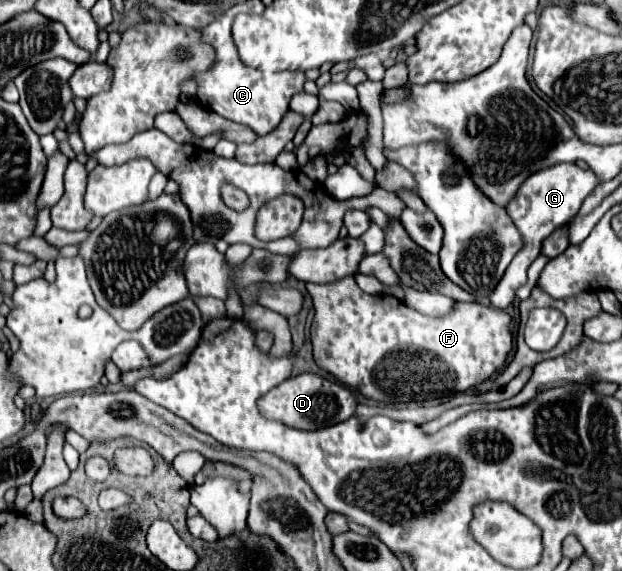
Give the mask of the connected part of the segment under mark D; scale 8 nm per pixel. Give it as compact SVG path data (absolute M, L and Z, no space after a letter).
M299 374L287 378L279 386L271 388L263 398L259 398L259 410L265 418L279 420L287 426L295 426L301 430L317 430L351 418L357 410L357 398L347 386L339 382L331 382L317 374Z

